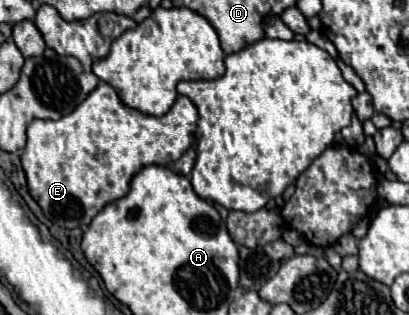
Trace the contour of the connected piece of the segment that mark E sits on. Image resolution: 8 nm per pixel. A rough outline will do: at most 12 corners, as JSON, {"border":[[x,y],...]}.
{"border":[[100,82],[34,120],[20,160],[48,220],[86,230],[150,164],[192,146],[198,110],[156,118]]}

